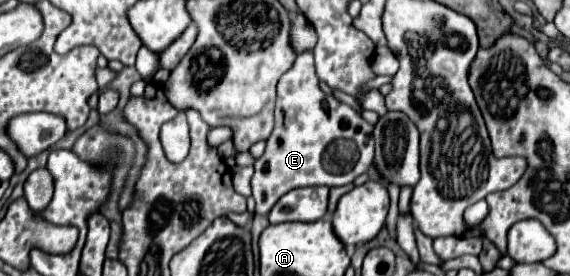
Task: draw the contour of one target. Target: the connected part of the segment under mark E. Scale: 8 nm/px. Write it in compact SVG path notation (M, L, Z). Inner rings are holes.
M304 50L296 56L292 68L278 82L278 100L276 100L276 126L266 142L266 152L254 164L252 176L252 194L256 200L256 214L268 214L280 196L292 188L302 186L344 186L354 182L356 176L364 174L374 160L374 142L372 142L372 124L368 124L358 112L350 106L338 102L334 96L328 96L320 88L320 80L314 72L314 52Z

